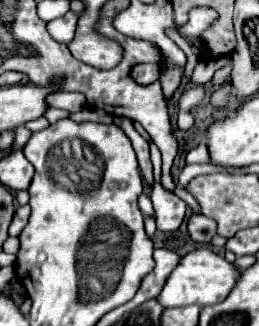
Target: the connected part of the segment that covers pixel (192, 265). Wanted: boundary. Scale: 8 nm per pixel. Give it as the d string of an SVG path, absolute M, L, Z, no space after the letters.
M197 248L189 254L185 254L179 264L175 266L175 270L169 274L169 278L165 280L159 296L155 298L163 308L175 308L175 306L189 306L189 304L197 304L197 306L211 306L217 304L221 300L225 300L225 296L229 294L229 288L233 288L235 280L237 280L239 272L233 264L229 264L225 258L221 258L219 254L215 254L209 248Z

